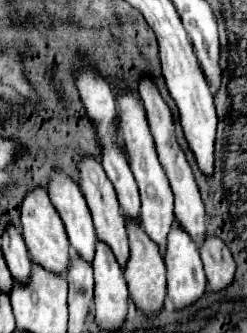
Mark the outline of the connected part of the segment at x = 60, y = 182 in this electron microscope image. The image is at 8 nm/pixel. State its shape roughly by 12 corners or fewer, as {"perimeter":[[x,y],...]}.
{"perimeter":[[52,171],[48,195],[74,253],[92,263],[98,237],[80,187]]}

